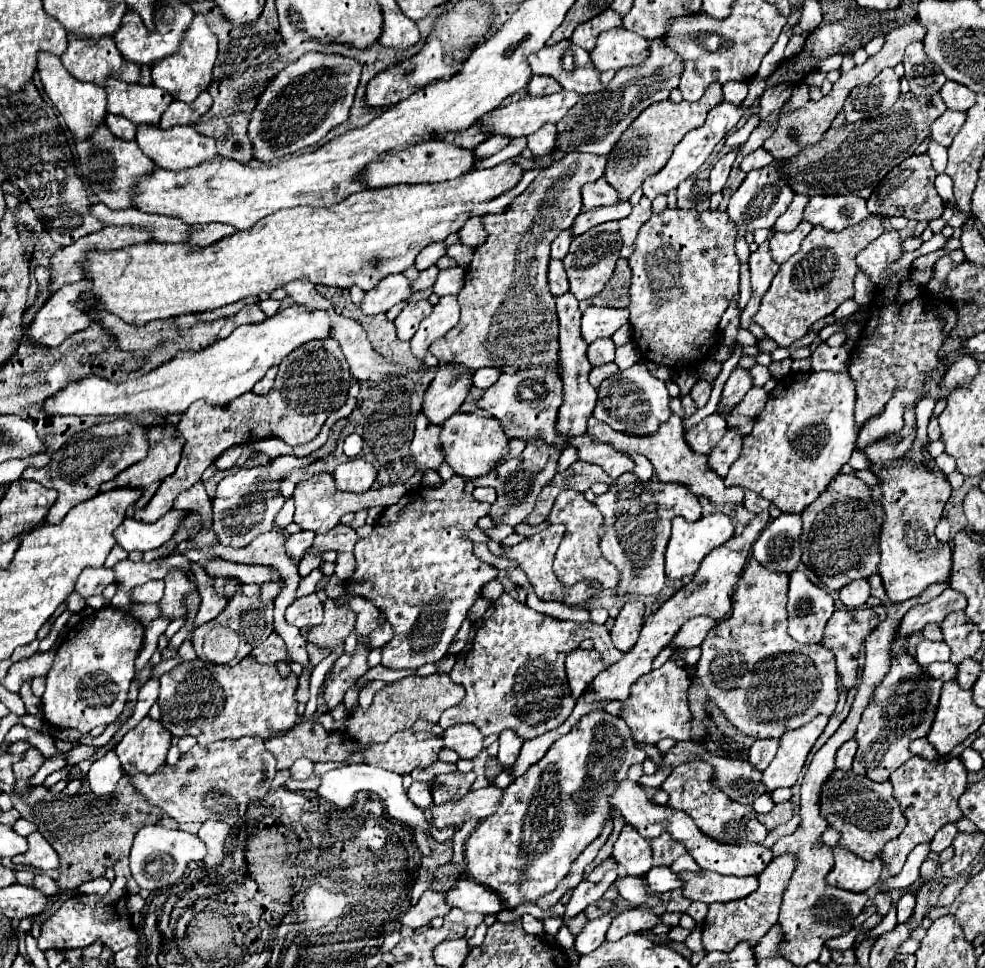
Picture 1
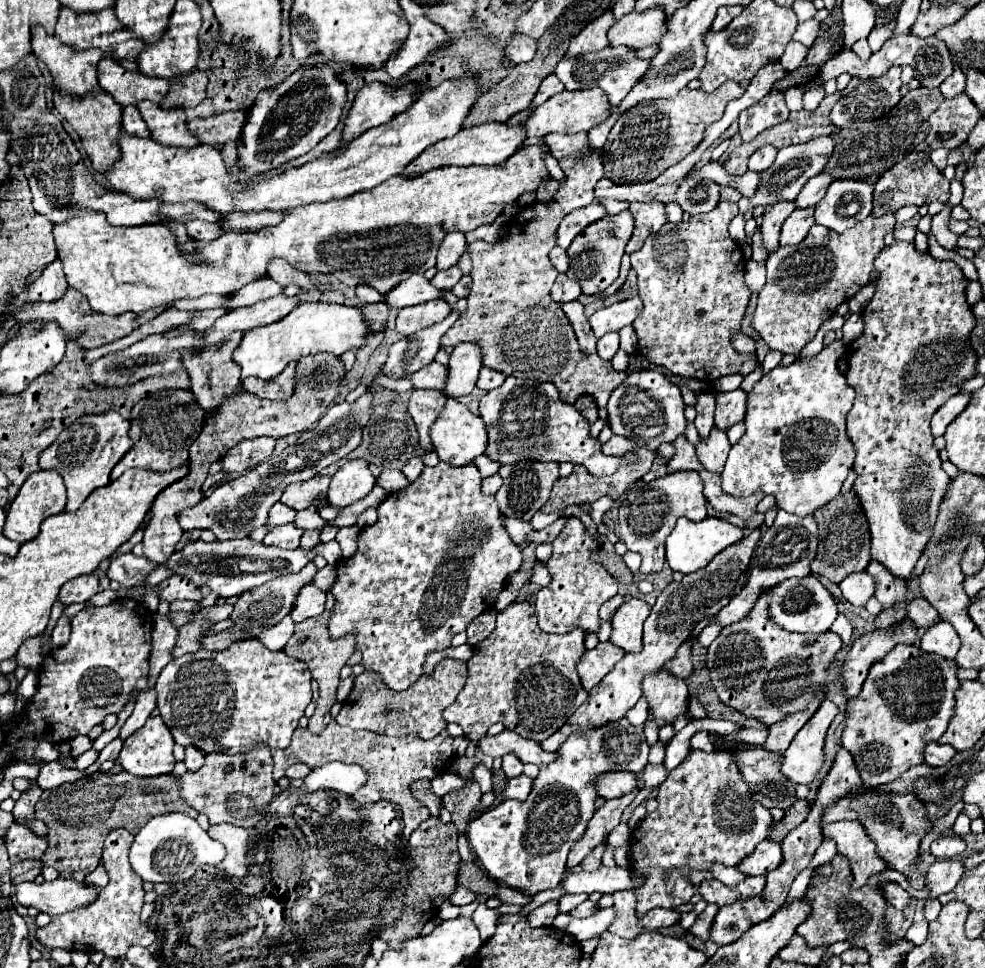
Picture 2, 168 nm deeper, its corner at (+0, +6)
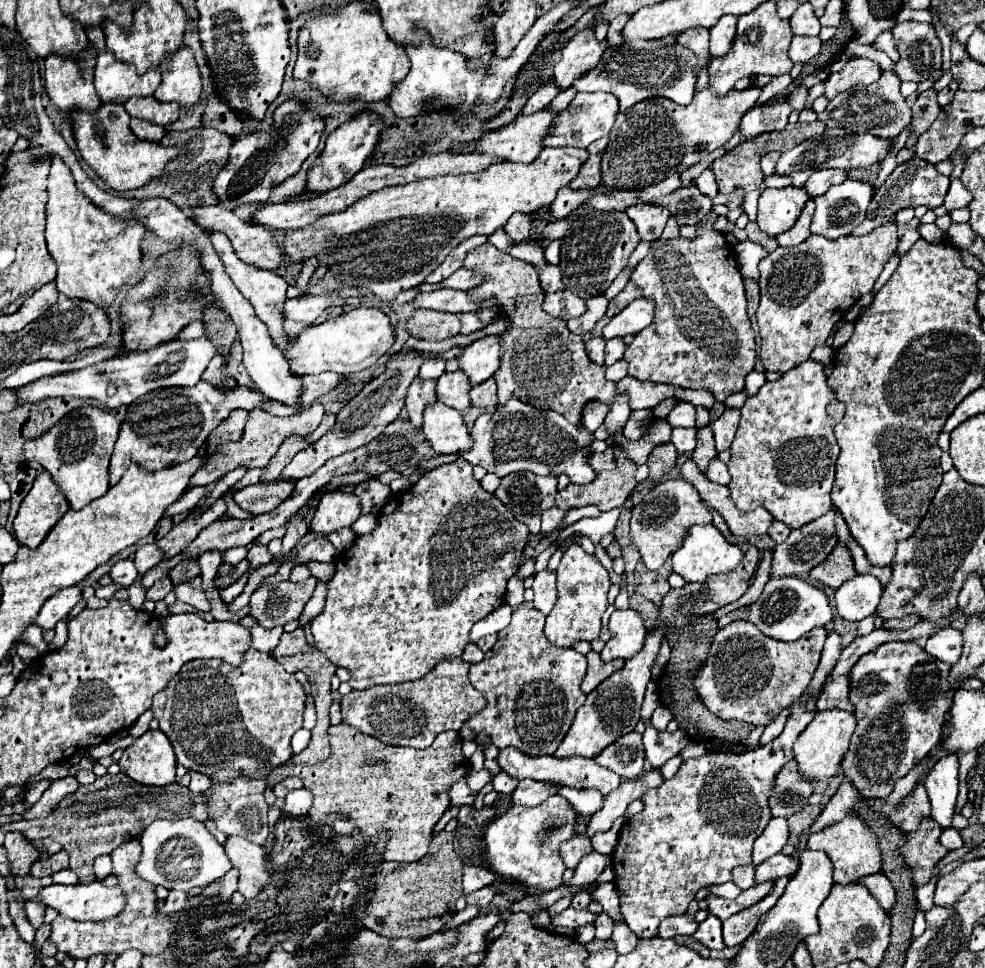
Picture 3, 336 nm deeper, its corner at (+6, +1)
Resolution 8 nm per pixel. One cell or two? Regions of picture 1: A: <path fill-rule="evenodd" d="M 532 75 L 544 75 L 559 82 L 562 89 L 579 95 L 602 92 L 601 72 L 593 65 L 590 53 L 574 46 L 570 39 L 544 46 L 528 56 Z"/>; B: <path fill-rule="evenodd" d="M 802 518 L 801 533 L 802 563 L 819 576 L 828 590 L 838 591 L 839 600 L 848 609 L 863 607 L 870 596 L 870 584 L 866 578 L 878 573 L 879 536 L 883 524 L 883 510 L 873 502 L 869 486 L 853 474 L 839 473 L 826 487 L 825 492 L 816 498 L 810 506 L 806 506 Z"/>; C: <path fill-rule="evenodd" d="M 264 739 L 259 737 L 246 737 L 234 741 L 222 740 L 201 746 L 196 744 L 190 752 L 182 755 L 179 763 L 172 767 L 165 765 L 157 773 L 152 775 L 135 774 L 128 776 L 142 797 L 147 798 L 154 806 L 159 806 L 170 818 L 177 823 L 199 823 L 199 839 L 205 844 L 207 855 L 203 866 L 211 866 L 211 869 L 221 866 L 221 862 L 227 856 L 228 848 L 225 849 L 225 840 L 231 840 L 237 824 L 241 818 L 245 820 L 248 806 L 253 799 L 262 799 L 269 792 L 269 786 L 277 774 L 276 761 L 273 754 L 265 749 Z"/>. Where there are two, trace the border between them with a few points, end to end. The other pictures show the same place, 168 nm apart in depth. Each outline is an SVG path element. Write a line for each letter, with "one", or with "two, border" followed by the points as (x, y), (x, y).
A: one
B: two, border (865, 579), (853, 579), (837, 590)
C: two, border (201, 824), (206, 819), (217, 819), (229, 823), (235, 828)

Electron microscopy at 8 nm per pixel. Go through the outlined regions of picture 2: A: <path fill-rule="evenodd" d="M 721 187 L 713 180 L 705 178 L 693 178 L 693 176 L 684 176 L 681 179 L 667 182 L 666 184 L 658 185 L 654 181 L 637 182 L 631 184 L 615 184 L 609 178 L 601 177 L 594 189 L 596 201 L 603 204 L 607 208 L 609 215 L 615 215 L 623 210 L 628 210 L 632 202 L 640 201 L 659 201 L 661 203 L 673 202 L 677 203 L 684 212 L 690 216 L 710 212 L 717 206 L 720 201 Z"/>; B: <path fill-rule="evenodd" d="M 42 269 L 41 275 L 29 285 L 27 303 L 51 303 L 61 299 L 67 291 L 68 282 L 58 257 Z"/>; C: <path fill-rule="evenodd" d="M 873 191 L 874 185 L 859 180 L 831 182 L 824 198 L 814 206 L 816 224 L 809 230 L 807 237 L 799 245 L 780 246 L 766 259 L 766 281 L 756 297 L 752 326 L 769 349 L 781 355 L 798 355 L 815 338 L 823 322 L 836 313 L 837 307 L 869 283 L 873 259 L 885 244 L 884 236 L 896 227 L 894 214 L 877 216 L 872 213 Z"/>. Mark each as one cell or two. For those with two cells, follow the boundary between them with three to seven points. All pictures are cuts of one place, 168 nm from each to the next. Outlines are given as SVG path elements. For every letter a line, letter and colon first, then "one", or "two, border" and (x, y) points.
A: two, border (597, 201), (603, 197), (610, 197), (618, 200), (625, 199), (630, 203)
B: one
C: two, border (872, 213), (841, 232), (837, 232), (819, 223), (816, 224)

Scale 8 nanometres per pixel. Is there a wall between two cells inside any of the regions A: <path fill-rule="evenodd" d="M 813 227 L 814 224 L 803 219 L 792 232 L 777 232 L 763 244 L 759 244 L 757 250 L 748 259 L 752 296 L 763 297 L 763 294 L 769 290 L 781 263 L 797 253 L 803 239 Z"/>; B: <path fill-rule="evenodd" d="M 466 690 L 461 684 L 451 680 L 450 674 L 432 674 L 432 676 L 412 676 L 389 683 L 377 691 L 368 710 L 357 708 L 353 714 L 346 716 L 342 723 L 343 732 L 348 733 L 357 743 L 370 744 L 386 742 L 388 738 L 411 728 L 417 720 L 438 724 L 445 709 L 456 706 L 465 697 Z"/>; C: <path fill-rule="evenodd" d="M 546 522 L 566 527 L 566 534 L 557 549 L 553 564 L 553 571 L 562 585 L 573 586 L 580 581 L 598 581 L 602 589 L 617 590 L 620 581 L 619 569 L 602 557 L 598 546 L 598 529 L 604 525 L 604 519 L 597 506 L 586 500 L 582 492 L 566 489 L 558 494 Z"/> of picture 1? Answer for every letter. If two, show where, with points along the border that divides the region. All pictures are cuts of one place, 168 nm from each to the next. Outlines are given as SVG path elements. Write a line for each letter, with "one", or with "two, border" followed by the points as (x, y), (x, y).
A: two, border (768, 240), (767, 245), (770, 256), (779, 265)
B: one
C: one

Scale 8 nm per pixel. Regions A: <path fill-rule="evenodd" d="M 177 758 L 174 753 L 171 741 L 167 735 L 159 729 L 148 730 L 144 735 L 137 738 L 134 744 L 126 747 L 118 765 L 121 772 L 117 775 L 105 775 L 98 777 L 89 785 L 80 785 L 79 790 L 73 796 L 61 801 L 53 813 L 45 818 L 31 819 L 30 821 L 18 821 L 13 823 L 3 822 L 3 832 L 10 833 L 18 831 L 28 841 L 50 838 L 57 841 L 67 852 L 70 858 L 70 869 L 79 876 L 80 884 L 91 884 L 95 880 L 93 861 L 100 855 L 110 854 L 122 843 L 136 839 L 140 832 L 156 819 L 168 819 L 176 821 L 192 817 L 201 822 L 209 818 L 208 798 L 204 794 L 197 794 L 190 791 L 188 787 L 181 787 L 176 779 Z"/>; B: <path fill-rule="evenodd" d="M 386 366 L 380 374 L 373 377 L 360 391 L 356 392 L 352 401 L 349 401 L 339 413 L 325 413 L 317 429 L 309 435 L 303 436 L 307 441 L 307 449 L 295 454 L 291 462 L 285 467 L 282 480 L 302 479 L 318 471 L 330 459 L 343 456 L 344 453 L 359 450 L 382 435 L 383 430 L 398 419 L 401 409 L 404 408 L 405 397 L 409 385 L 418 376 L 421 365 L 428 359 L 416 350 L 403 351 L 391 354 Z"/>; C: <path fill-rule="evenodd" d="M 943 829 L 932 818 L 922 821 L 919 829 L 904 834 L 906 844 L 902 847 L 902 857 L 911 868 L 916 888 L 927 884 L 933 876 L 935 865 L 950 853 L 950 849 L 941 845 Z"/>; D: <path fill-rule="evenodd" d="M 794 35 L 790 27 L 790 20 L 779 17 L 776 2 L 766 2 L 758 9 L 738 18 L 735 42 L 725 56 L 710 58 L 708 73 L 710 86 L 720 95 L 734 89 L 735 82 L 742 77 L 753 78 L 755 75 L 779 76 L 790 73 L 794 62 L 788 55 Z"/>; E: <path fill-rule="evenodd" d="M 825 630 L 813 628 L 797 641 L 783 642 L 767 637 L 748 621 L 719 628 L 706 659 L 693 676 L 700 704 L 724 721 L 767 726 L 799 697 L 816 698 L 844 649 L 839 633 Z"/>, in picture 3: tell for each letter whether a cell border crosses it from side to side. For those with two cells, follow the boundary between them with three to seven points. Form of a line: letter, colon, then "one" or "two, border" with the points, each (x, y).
A: two, border (121, 772), (140, 784), (145, 785), (162, 786), (170, 782), (176, 782)
B: two, border (336, 414), (333, 426), (318, 439), (309, 443)
C: one
D: one
E: two, border (828, 633), (823, 643), (817, 666), (808, 687), (803, 692), (804, 695)

